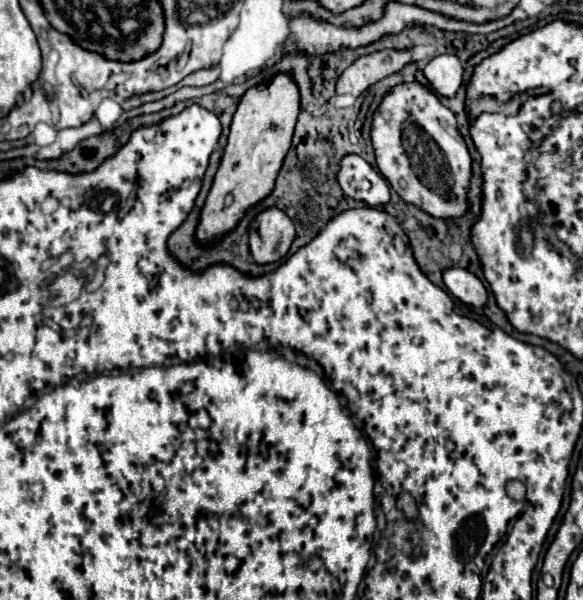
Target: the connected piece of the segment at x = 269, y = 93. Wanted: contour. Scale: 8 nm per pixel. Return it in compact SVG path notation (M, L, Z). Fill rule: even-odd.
M286 74L274 76L264 90L250 88L242 96L232 120L220 168L196 228L196 240L200 240L200 244L212 244L212 240L220 240L220 236L232 232L246 216L246 212L272 192L274 180L282 168L282 160L290 148L298 114L300 94L294 80Z

